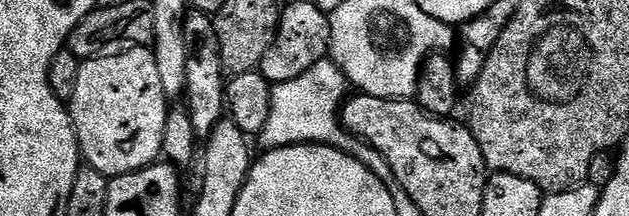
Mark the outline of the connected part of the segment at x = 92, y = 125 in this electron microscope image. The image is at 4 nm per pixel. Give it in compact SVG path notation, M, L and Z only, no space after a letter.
M127 47L82 62L77 91L69 102L82 160L108 179L156 164L163 152L161 135L165 135L169 116L167 105L169 98L161 91L157 59L150 48Z

